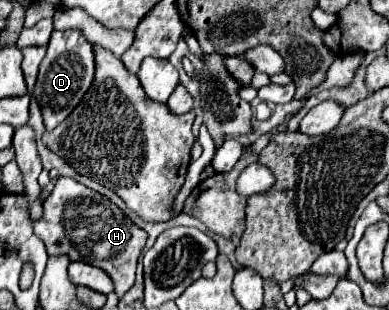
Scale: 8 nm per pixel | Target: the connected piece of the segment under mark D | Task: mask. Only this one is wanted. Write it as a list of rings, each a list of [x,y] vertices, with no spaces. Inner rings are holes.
[[[79,29],[53,31],[47,45],[47,55],[39,67],[37,85],[33,91],[33,97],[39,101],[47,129],[55,129],[77,107],[77,103],[83,99],[83,95],[87,93],[91,85],[93,71],[95,71],[93,45],[83,37],[83,33]]]

